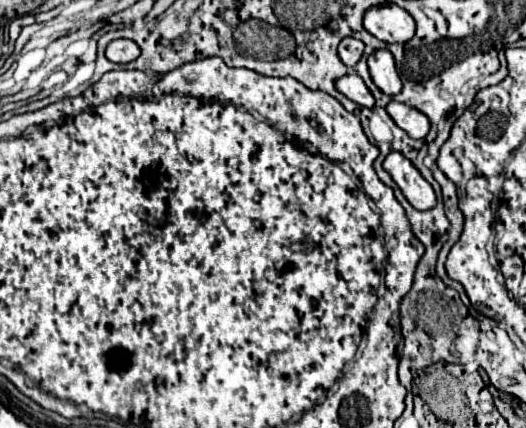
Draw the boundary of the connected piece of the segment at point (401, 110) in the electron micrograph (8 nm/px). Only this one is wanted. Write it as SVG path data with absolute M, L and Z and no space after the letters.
M392 100L392 102L386 106L386 112L388 112L390 118L396 122L396 126L400 126L400 128L402 128L410 138L414 138L414 140L424 138L424 136L428 134L428 130L430 130L428 118L426 118L422 112L410 108L410 106L406 106L406 104L400 104L400 102L394 102L394 100Z

